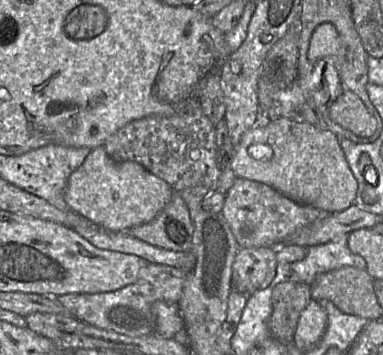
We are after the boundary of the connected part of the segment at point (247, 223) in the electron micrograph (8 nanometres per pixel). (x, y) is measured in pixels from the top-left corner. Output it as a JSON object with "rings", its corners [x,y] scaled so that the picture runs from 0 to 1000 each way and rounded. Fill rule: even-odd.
{"rings":[[[619,496],[587,549],[580,606],[624,699],[723,699],[778,642],[843,617],[862,606],[862,597],[781,575],[697,518]]]}

